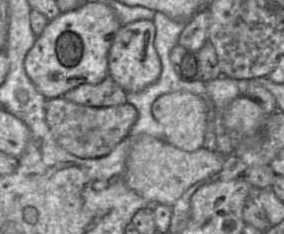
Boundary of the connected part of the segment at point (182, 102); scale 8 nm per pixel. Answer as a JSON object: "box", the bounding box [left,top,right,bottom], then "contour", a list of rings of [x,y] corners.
{"box":[152,91,207,152],"contour":[[[188,91],[161,95],[152,105],[155,120],[164,129],[164,140],[174,147],[194,152],[203,147],[206,132],[207,112],[203,101]]]}

